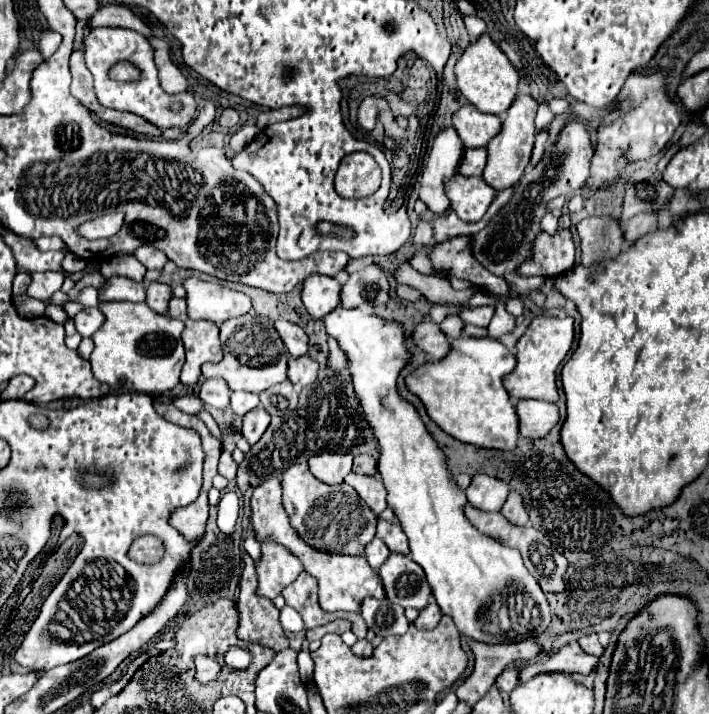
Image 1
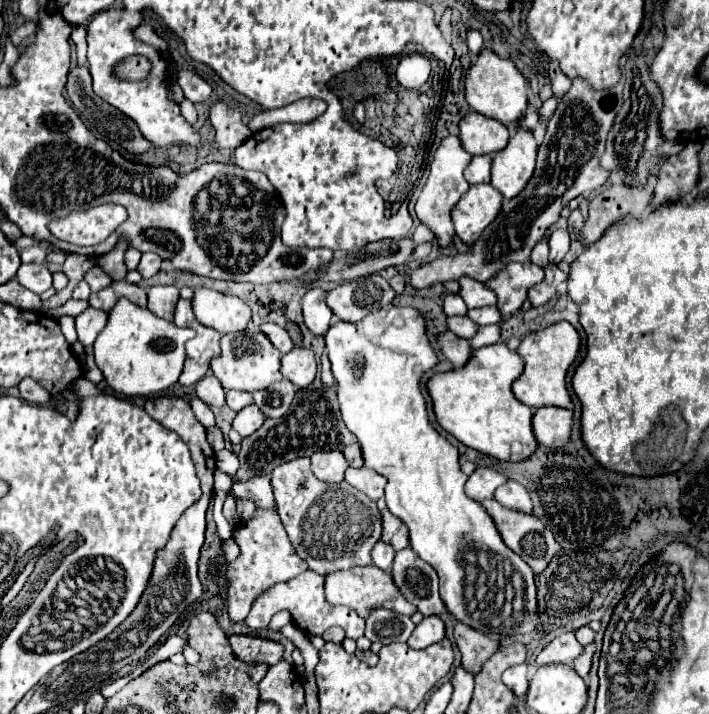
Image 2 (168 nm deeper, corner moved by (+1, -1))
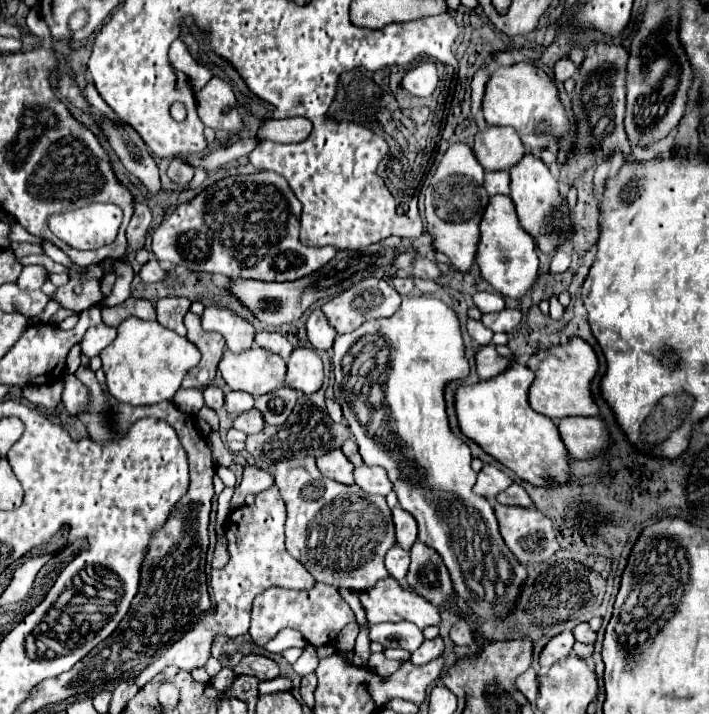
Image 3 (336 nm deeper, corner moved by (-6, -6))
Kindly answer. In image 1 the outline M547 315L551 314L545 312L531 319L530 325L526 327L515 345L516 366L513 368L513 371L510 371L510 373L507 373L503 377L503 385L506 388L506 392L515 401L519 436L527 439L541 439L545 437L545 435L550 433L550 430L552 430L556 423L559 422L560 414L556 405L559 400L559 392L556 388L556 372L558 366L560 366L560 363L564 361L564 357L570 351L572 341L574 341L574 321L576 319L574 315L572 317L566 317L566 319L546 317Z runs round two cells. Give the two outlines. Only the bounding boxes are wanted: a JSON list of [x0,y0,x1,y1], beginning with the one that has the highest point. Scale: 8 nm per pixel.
[[503,312,576,404],[515,399,560,439]]

